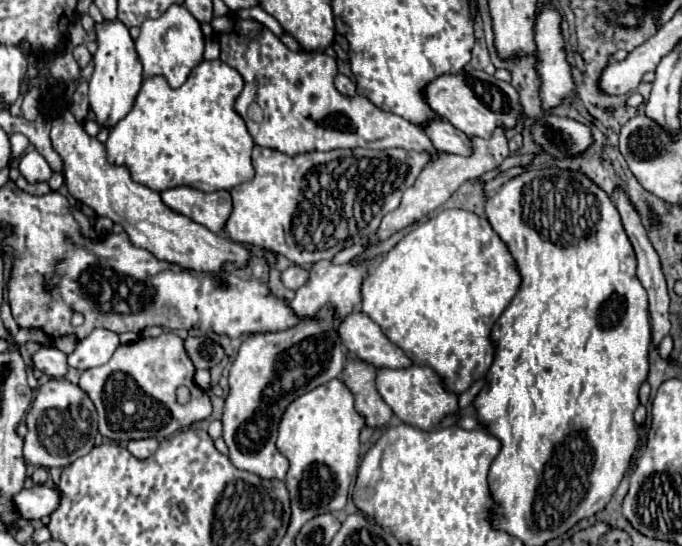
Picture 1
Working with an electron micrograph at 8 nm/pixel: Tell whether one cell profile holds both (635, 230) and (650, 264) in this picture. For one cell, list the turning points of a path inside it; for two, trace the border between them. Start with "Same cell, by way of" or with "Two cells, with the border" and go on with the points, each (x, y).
Same cell, by way of (650, 257)

